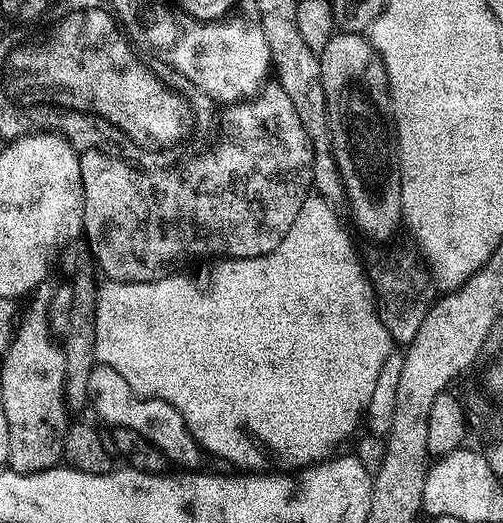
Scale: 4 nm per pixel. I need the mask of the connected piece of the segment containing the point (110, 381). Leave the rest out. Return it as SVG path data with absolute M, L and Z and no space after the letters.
M95 368L90 372L89 392L94 396L94 404L96 400L96 414L104 422L109 422L109 427L130 428L134 432L138 432L138 436L145 438L150 444L154 444L154 448L158 448L158 452L162 452L162 456L169 463L172 462L176 468L196 468L202 457L202 451L198 443L194 440L194 436L190 432L190 428L186 428L186 420L182 420L182 412L178 412L178 408L174 408L174 404L170 404L166 400L158 400L157 398L141 398L128 387L126 380L120 378L118 372L107 368Z

